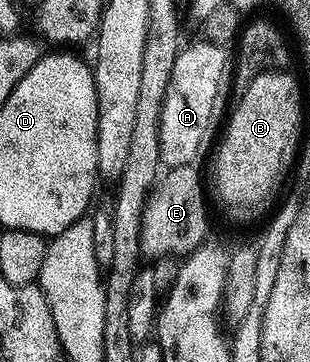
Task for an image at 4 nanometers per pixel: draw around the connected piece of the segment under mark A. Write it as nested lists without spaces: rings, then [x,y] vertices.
[[[197,39],[193,45],[186,44],[179,50],[174,59],[174,67],[170,74],[169,86],[166,87],[165,101],[162,103],[160,121],[160,164],[168,169],[177,169],[183,165],[191,165],[196,156],[213,140],[212,120],[216,117],[216,100],[224,89],[224,72],[230,69],[230,53],[225,46],[216,45],[212,41]]]

